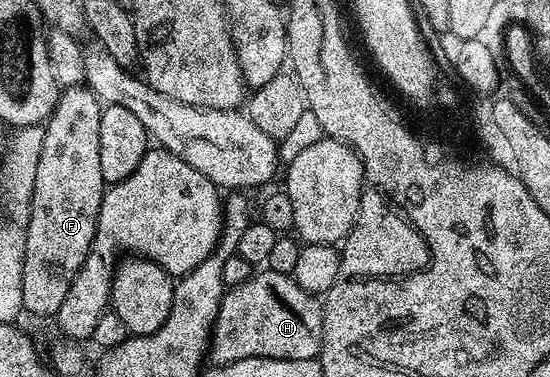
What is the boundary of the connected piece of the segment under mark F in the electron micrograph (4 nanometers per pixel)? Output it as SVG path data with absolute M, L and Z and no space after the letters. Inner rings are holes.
M84 84L65 87L46 121L38 174L34 174L22 266L23 311L55 317L66 293L82 270L96 237L98 214L106 185L98 151L100 100Z

